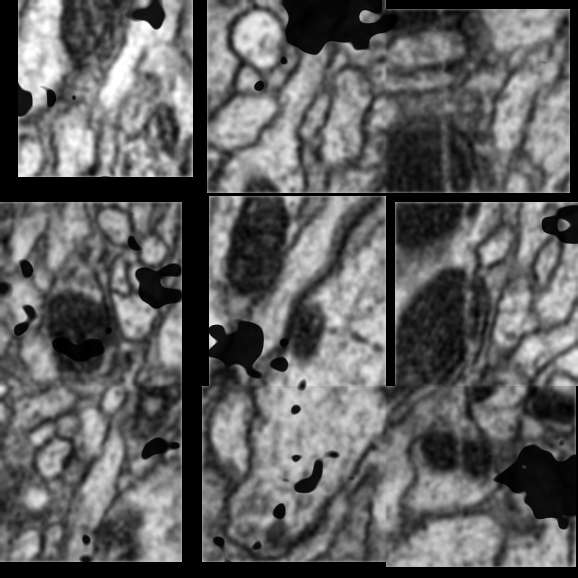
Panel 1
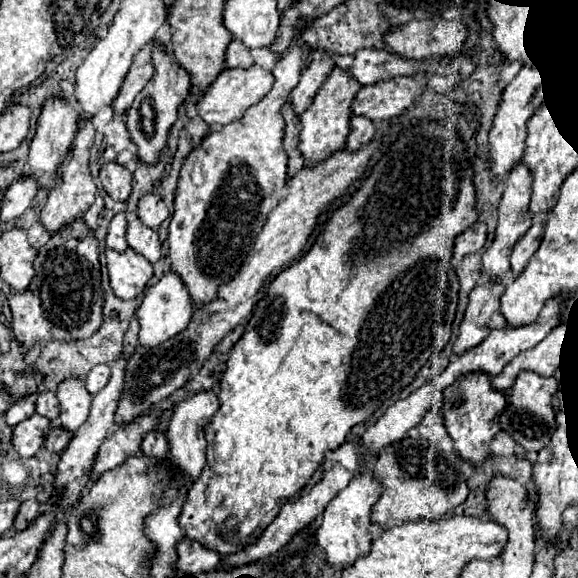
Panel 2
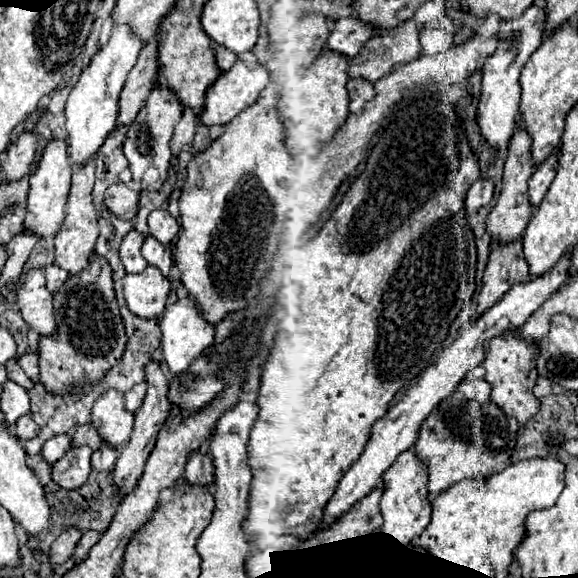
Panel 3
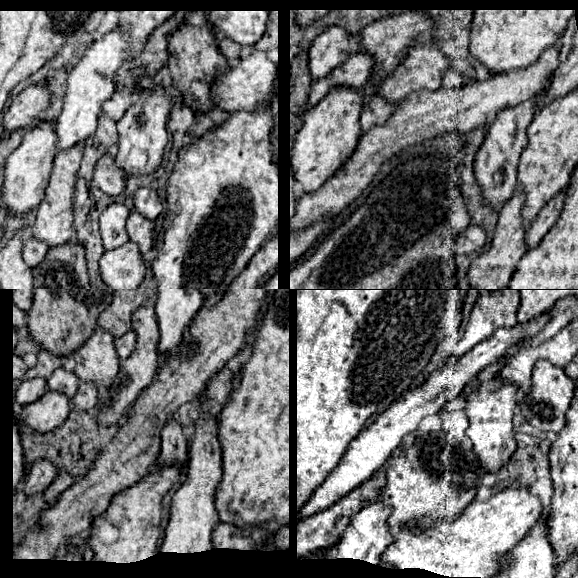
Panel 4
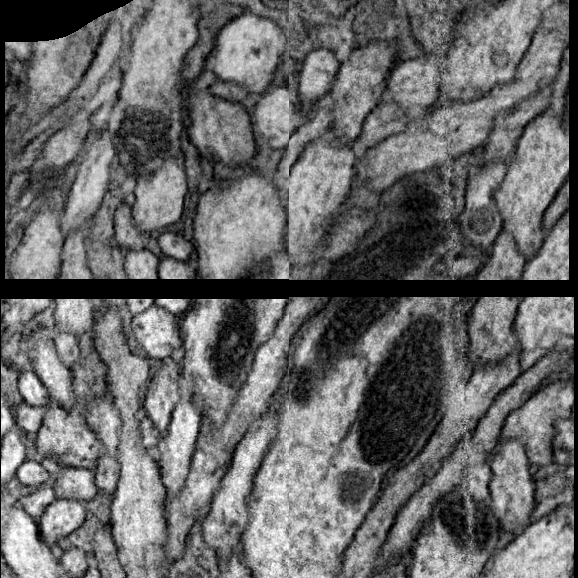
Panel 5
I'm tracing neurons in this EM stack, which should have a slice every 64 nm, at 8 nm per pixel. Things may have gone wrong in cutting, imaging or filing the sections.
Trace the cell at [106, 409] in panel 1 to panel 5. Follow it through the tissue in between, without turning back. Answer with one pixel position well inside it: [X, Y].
[151, 436]

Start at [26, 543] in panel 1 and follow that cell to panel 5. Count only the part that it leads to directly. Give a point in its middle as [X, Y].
[74, 560]

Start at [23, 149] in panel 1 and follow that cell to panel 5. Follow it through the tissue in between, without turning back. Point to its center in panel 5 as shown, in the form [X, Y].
[61, 151]

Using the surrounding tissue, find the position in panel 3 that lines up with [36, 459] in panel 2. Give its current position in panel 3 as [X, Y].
[85, 489]

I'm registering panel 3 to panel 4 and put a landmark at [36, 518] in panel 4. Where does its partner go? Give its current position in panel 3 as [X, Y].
[73, 576]

